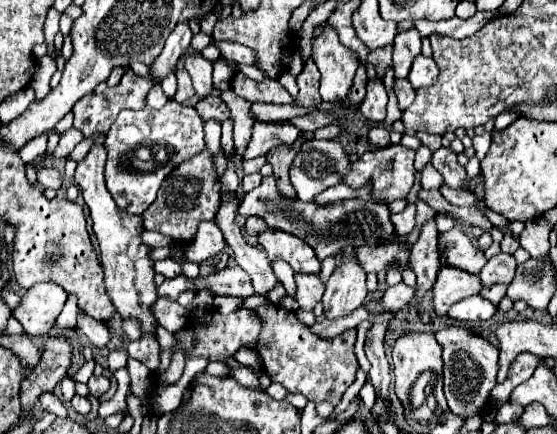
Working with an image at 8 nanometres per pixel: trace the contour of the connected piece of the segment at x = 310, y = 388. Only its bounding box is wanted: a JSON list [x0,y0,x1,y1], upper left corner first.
[247,305,359,405]

